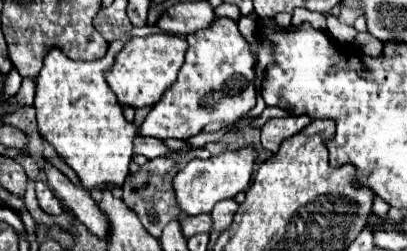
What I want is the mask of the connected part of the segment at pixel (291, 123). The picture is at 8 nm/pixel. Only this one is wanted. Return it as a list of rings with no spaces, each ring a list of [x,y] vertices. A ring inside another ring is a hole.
[[[286,117],[286,119],[270,119],[262,127],[262,147],[276,153],[280,143],[298,131],[302,131],[310,123],[308,117]]]

